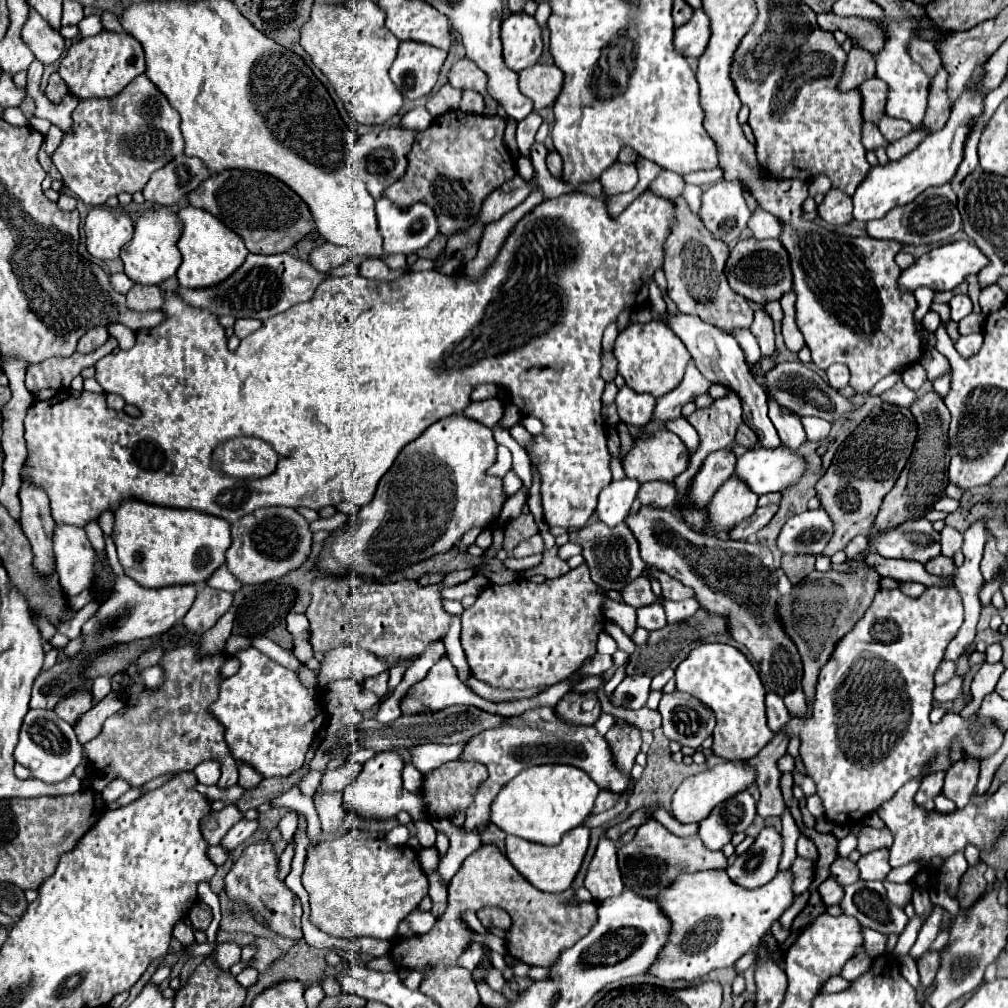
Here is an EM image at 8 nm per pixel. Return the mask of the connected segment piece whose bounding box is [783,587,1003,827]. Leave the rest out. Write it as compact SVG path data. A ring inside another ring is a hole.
M927 587L927 591L913 599L913 597L907 597L903 591L899 589L891 589L891 591L879 591L875 601L873 601L873 607L857 621L857 625L845 635L841 637L837 643L835 643L835 649L831 653L831 659L821 667L819 671L819 679L817 679L817 687L815 687L815 699L811 705L811 713L807 717L791 717L787 721L787 725L783 727L783 731L789 735L789 737L799 737L801 739L801 761L805 765L805 771L807 775L815 781L817 785L817 795L821 797L823 801L823 807L825 807L825 817L837 825L843 825L843 827L853 827L857 823L861 823L869 813L877 811L885 801L889 801L895 791L899 787L903 787L905 783L913 781L913 779L921 779L925 775L931 775L935 771L947 771L953 761L951 761L951 743L957 739L959 745L961 745L961 753L967 755L967 757L973 757L973 759L987 759L991 757L1003 743L1003 731L999 729L999 725L995 721L985 721L983 727L981 727L981 741L977 741L973 735L971 735L971 729L977 727L977 713L971 715L971 717L963 717L959 713L947 713L939 723L931 723L929 721L929 713L931 713L931 707L933 707L933 673L937 669L937 665L941 663L943 655L945 655L945 649L947 645L951 643L951 639L957 635L959 627L963 625L963 603L961 603L961 595L957 593L955 587Z

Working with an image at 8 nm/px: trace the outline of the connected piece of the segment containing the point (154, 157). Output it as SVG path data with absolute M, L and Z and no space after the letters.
M145 73L115 97L81 99L71 119L73 127L63 135L51 161L63 175L65 187L87 205L103 205L119 193L143 191L157 169L183 155L179 113Z

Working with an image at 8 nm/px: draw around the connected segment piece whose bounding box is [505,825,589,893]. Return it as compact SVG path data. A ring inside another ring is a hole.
M579 825L577 829L565 833L565 837L561 839L559 845L553 847L545 847L545 845L537 845L531 841L523 841L521 837L515 835L507 835L505 839L505 849L507 849L507 859L513 863L513 867L537 889L547 891L547 893L563 893L565 889L571 887L571 881L575 879L581 861L585 857L589 845L589 829Z

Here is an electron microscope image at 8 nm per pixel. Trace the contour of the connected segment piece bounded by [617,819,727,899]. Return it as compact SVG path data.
M649 819L643 823L635 837L629 843L623 843L617 851L621 877L627 889L633 889L637 895L645 899L657 897L657 885L667 887L671 885L681 873L697 873L705 869L721 869L727 867L727 859L721 851L705 849L703 841L699 837L687 837L681 839L673 835L669 829L665 829L659 821Z

